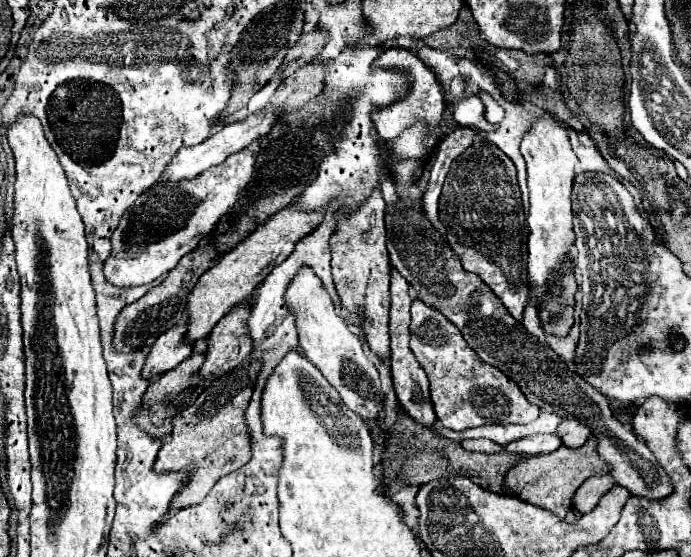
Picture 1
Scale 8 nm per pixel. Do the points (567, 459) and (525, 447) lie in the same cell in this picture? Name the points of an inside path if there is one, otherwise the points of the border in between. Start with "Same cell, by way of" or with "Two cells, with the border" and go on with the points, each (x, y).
Two cells, with the border (522, 458), (552, 453), (555, 452), (562, 445)

